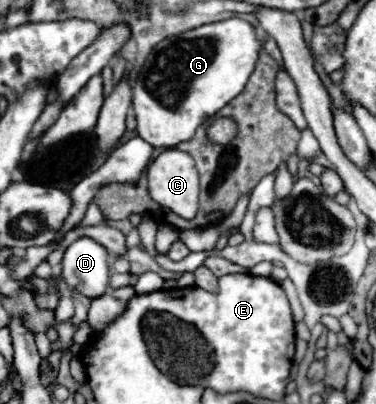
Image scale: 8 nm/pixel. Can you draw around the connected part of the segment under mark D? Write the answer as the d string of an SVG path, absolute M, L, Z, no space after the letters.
M93 238L75 240L63 256L63 272L57 284L73 286L85 298L97 298L109 286L109 254Z

